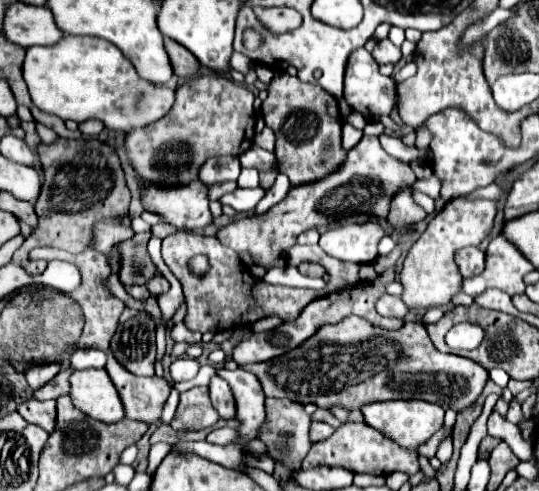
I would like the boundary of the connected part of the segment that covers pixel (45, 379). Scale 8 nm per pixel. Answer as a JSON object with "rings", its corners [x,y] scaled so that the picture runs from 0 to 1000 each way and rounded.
{"rings":[[[78,741],[78,745],[63,745],[48,758],[48,774],[52,774],[52,786],[59,794],[71,794],[78,790],[82,782],[89,782],[111,754],[111,741]]]}

